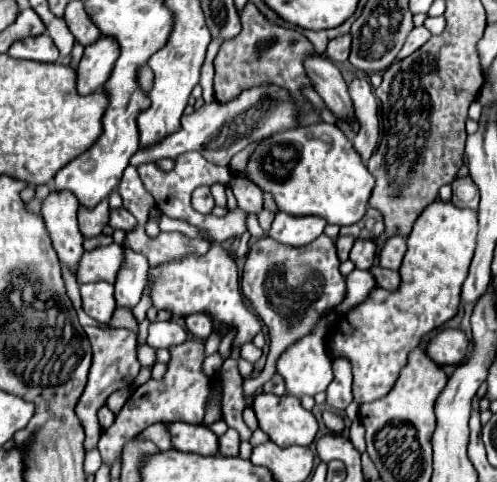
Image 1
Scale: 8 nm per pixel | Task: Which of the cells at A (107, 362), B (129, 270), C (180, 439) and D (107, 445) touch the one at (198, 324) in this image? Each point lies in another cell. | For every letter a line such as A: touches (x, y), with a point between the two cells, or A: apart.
A: apart
B: apart
C: apart
D: touches (196, 338)

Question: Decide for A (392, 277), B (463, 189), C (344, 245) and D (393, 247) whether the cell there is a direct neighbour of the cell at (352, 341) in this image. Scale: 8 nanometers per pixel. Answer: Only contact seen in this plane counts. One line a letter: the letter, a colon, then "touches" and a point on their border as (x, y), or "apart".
A: touches (398, 285)
B: touches (463, 207)
C: apart
D: touches (404, 254)

